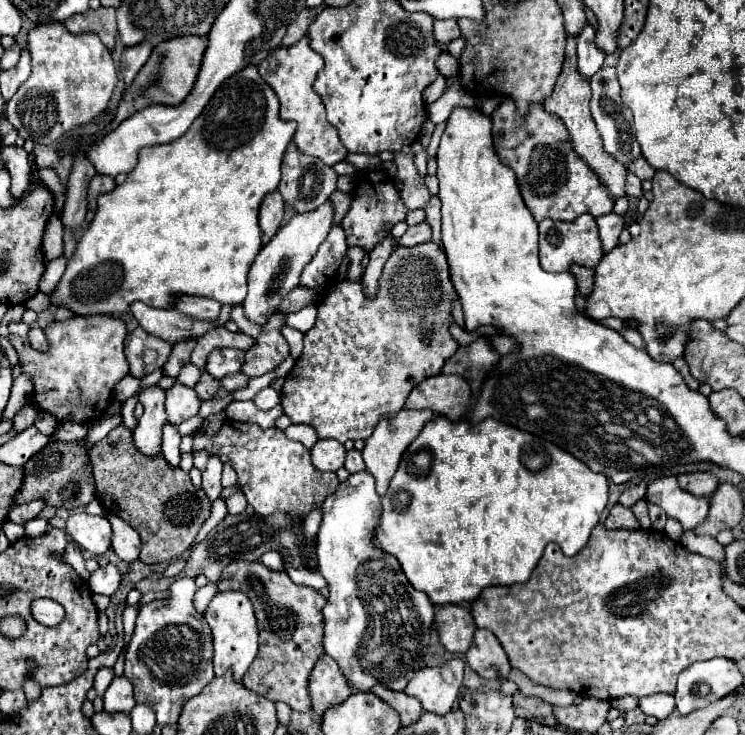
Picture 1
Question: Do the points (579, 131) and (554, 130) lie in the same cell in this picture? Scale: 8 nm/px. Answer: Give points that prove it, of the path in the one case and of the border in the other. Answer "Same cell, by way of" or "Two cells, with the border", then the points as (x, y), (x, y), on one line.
Two cells, with the border (543, 104), (544, 109), (548, 113), (555, 113), (562, 119), (568, 133), (570, 133), (574, 149), (579, 152), (582, 159), (585, 159), (592, 169)

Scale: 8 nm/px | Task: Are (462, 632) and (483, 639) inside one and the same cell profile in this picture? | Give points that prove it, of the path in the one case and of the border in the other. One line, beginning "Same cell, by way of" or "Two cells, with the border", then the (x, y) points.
Two cells, with the border (463, 656), (466, 654), (466, 651), (468, 651), (468, 649), (470, 648), (474, 633), (477, 631), (477, 628)

